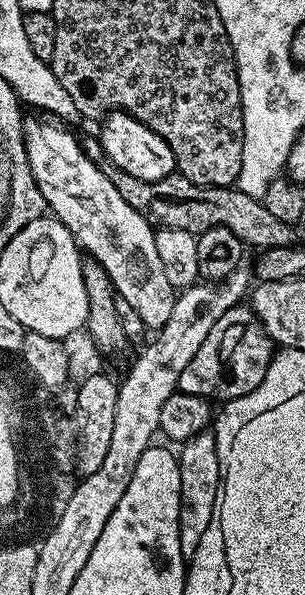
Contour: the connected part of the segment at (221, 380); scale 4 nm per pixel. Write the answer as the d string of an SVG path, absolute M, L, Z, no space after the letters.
M252 306L232 307L223 313L223 317L219 317L219 321L215 321L215 325L211 325L211 333L207 333L203 345L199 345L187 369L179 373L177 391L201 395L213 401L238 399L261 384L274 354L275 344L258 321Z

